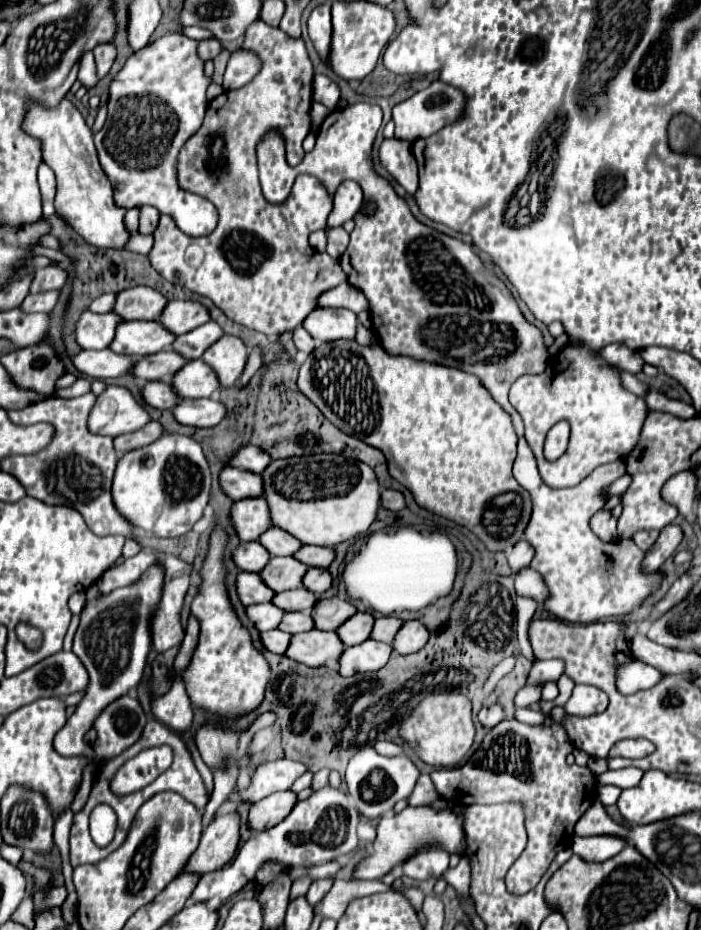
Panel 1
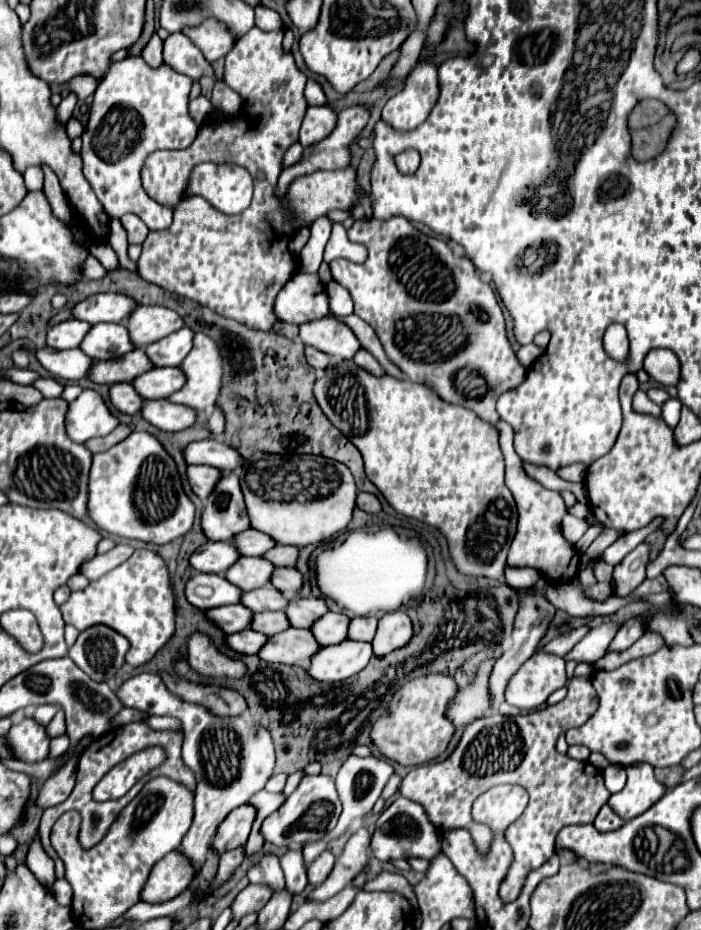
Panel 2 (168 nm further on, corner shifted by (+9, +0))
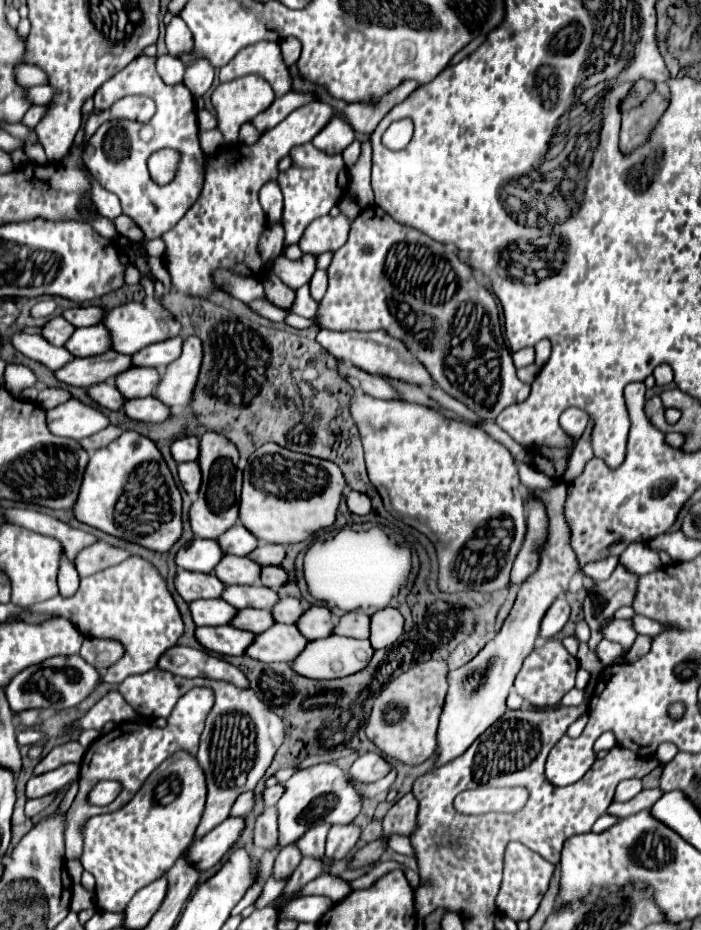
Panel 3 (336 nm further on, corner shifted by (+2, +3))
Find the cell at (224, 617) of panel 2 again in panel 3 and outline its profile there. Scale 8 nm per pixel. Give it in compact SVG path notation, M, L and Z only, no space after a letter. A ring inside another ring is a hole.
M216 598L216 600L190 602L190 612L196 626L222 626L222 624L230 624L232 616L236 616L238 610L234 610L228 602Z

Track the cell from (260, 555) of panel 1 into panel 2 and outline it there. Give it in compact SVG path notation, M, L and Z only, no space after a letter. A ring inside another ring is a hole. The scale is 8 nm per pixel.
M207 541L201 545L189 559L191 567L199 573L217 573L223 575L237 559L241 557L239 549L233 543L215 543Z

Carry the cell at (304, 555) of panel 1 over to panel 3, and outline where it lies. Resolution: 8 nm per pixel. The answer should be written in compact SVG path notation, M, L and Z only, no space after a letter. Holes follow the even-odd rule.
M260 544L256 550L252 550L248 554L250 560L254 560L260 566L280 566L280 562L284 560L284 546L278 544Z

